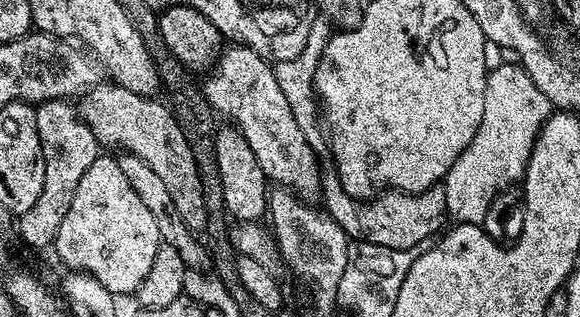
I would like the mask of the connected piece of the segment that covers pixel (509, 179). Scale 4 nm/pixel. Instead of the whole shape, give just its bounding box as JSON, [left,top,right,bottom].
[440,64,549,225]

